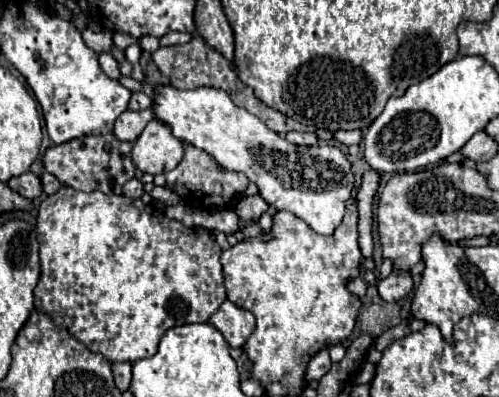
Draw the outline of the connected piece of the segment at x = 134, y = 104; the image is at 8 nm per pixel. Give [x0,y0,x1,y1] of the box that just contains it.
[128,91,152,110]

